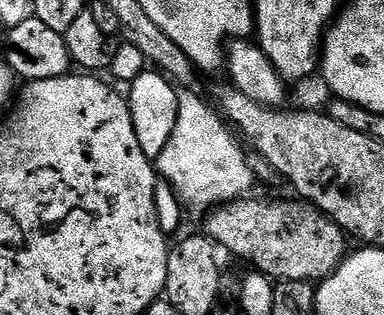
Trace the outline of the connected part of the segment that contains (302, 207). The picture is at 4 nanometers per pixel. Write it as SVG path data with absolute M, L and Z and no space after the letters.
M240 199L232 201L229 205L216 208L210 214L211 230L209 236L216 246L228 249L235 257L248 261L258 272L267 274L272 279L280 277L283 281L298 283L310 281L322 283L343 264L348 256L348 234L332 221L326 213L322 213L316 206L302 200L295 201L251 201Z

